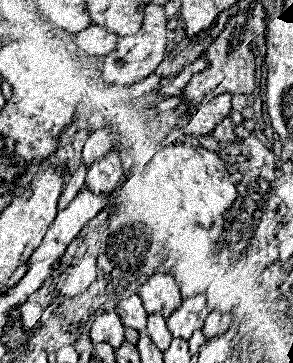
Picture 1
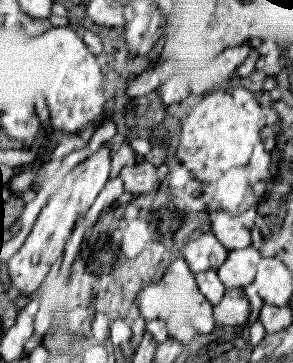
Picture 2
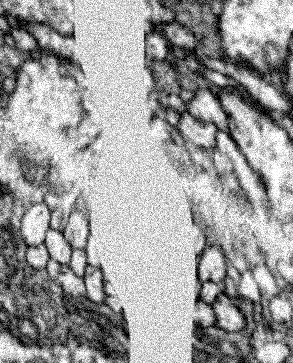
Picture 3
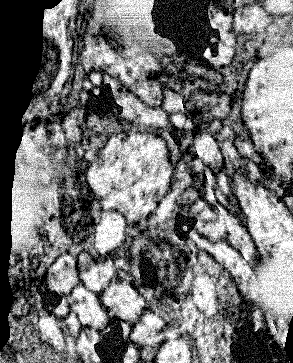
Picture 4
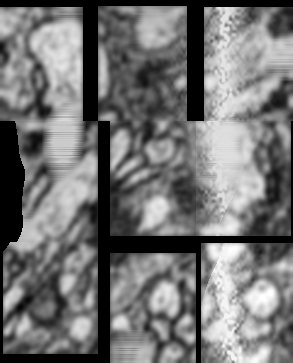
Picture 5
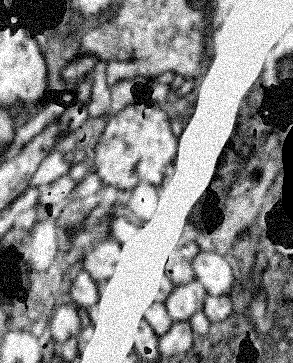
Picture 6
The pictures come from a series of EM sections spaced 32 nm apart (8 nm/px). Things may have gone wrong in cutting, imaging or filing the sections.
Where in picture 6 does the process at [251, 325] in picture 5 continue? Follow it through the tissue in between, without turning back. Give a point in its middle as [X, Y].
[216, 309]

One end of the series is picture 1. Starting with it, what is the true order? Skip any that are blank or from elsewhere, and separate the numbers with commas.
1, 4, 5, 2, 3, 6

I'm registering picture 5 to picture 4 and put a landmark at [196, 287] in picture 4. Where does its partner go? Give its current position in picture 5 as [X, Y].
[162, 209]

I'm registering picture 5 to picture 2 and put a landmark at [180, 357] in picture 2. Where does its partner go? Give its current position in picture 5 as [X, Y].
[181, 360]

